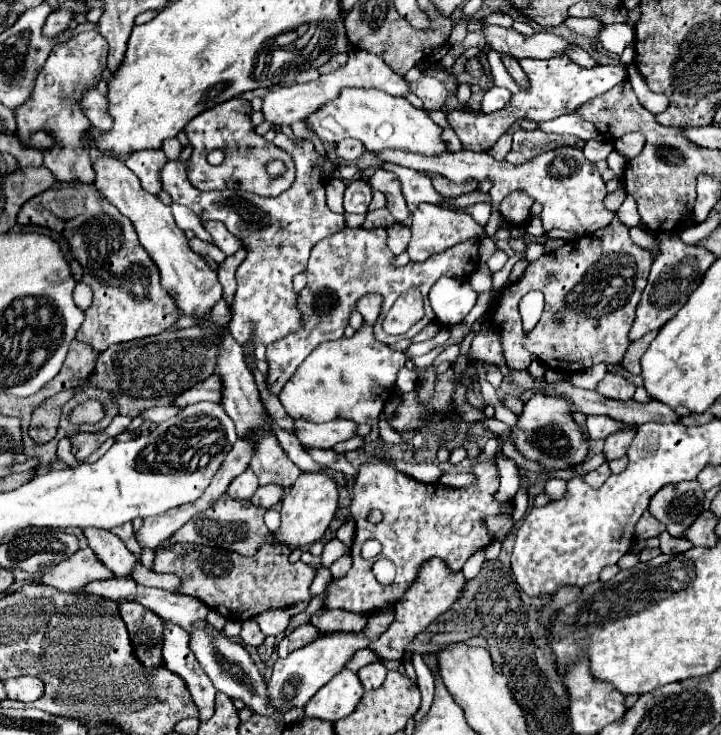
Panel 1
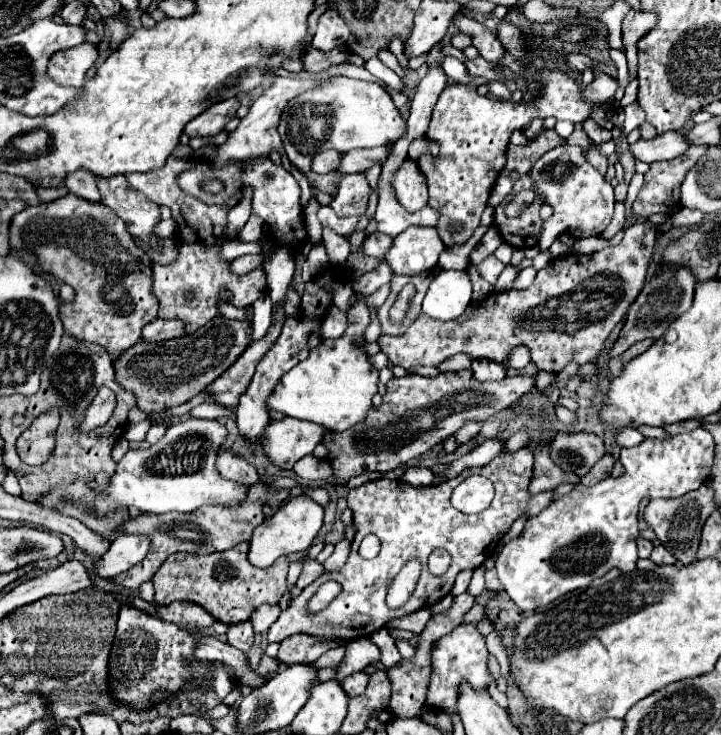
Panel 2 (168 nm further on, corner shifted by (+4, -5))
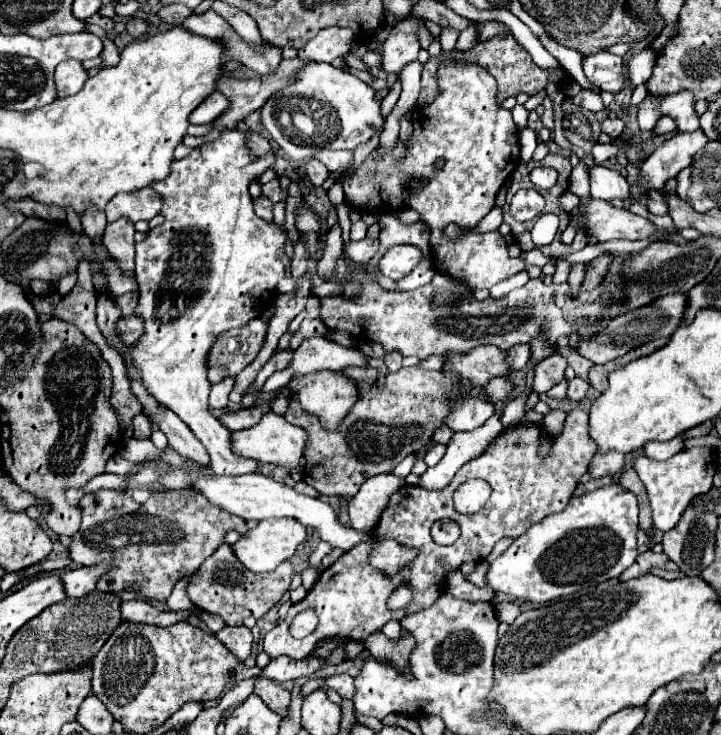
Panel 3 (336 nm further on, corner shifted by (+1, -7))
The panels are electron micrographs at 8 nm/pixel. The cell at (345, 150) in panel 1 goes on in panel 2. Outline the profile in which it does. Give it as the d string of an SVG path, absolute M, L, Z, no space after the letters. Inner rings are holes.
M327 149L327 151L321 151L313 157L313 163L311 163L311 169L315 173L329 173L329 171L335 171L339 167L339 161L341 161L341 153L335 151L335 149Z

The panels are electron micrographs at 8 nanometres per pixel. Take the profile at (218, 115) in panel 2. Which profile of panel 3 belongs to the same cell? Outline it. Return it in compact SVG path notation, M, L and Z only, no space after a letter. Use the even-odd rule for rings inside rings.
M212 91L196 109L190 113L190 123L192 125L208 125L212 123L218 115L226 111L226 97L220 91Z

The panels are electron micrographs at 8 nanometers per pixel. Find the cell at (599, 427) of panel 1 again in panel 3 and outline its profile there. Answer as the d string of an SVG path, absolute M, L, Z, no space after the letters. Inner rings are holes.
M676 437L672 441L666 441L666 443L648 443L642 451L646 457L650 459L658 459L658 461L666 461L670 457L674 457L676 453L682 451L682 443L684 443L684 437Z

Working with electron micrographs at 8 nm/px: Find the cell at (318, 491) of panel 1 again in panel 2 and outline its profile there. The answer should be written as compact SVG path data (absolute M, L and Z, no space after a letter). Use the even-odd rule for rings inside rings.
M307 495L291 497L285 507L279 507L279 511L273 517L267 517L253 533L251 537L251 549L249 549L249 561L255 567L269 567L277 557L307 551L317 537L319 529L323 527L323 507L315 503Z

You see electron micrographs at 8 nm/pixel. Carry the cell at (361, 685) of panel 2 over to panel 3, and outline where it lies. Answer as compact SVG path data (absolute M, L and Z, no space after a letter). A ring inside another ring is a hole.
M346 673L328 677L328 679L326 679L326 685L328 685L330 689L338 691L342 699L352 699L352 695L354 695L354 681L352 681L352 677L346 675Z

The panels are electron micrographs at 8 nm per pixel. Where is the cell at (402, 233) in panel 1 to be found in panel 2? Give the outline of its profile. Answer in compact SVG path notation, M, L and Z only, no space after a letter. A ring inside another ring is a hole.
M371 233L363 243L363 251L371 257L383 259L391 249L391 245L393 245L393 237L387 237L385 233Z

